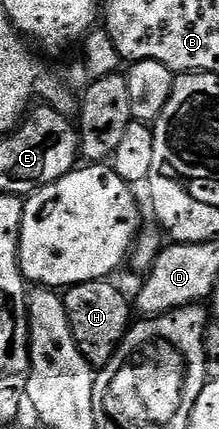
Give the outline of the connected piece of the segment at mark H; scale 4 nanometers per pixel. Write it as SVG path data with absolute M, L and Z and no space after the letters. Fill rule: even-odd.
M109 280L80 282L78 286L68 287L63 294L67 320L70 321L75 343L78 344L79 352L83 352L89 365L94 368L105 366L113 359L118 344L125 339L125 334L135 318L130 299L128 302L124 292L111 283Z

